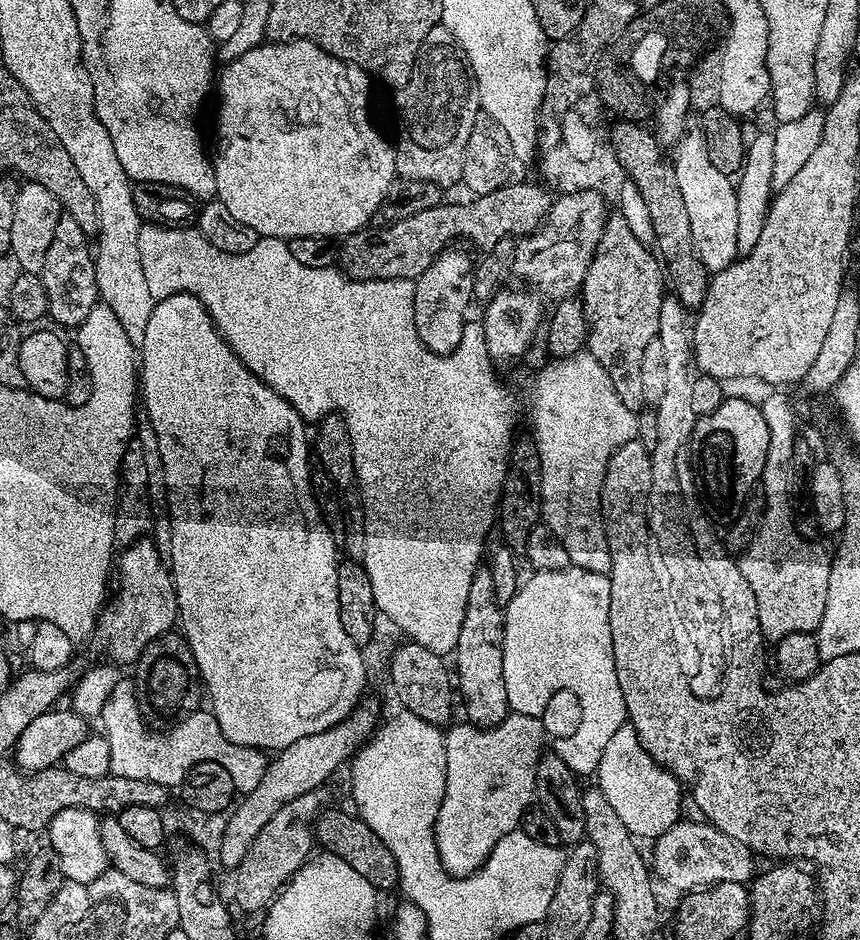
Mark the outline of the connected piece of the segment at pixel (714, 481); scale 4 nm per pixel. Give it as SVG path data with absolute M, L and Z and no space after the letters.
M725 398L718 410L695 421L686 448L688 452L692 451L694 489L705 500L703 511L716 522L732 520L742 510L750 490L761 483L762 476L757 469L763 465L764 454L770 450L768 423L762 418L759 403Z

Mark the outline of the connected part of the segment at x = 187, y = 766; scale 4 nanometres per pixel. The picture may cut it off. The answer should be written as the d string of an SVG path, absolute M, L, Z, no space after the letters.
M121 678L98 717L99 723L104 723L102 735L109 744L109 773L122 778L142 778L165 786L180 786L190 769L205 760L218 762L218 766L230 773L237 793L245 794L257 789L258 782L266 774L269 757L261 749L230 742L230 738L222 734L222 726L218 726L211 711L192 712L186 716L177 719L169 727L173 727L169 732L151 732L144 728L148 726L140 711L138 689L131 679Z

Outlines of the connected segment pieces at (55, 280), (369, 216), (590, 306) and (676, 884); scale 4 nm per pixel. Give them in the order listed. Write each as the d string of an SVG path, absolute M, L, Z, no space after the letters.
M61 214L58 224L54 226L54 238L50 238L50 250L46 250L44 259L44 269L38 273L40 281L44 284L46 298L48 299L48 316L61 329L69 328L75 330L90 314L90 310L98 303L98 293L96 291L96 261L93 249L90 247L90 237L70 218L67 214Z
M285 40L283 42L265 42L254 50L246 50L238 58L223 65L224 73L219 73L220 105L216 108L216 153L211 153L212 169L216 179L216 196L242 222L250 226L257 237L279 236L327 236L343 238L352 232L359 232L375 217L376 211L388 196L388 187L397 179L394 170L382 166L382 154L376 149L374 134L369 132L368 122L364 116L365 80L361 72L355 70L355 64L338 60L326 50L319 48L309 40Z
M609 215L578 299L584 304L588 323L586 351L610 374L614 394L622 398L622 406L634 413L646 404L642 398L642 350L657 339L659 310L665 297L666 277L659 259L634 238L626 218Z
M681 818L677 820L674 826L666 829L661 836L655 837L653 844L656 845L652 848L652 856L650 852L650 864L654 869L655 875L658 880L658 875L660 875L661 882L669 884L674 891L680 892L679 894L694 892L698 888L708 888L718 882L738 882L739 884L747 885L758 872L758 867L756 868L757 857L748 845L740 840L730 838L726 834L722 834L722 830L718 830L703 819L690 820Z

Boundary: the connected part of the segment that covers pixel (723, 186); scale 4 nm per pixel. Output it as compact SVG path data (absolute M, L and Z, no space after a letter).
M699 126L685 131L682 139L674 145L670 163L678 178L678 190L682 190L682 199L686 202L686 215L690 218L690 234L698 258L707 267L709 273L720 272L738 258L738 198L736 185L722 170L710 163L710 154L706 154L706 142L702 138Z

